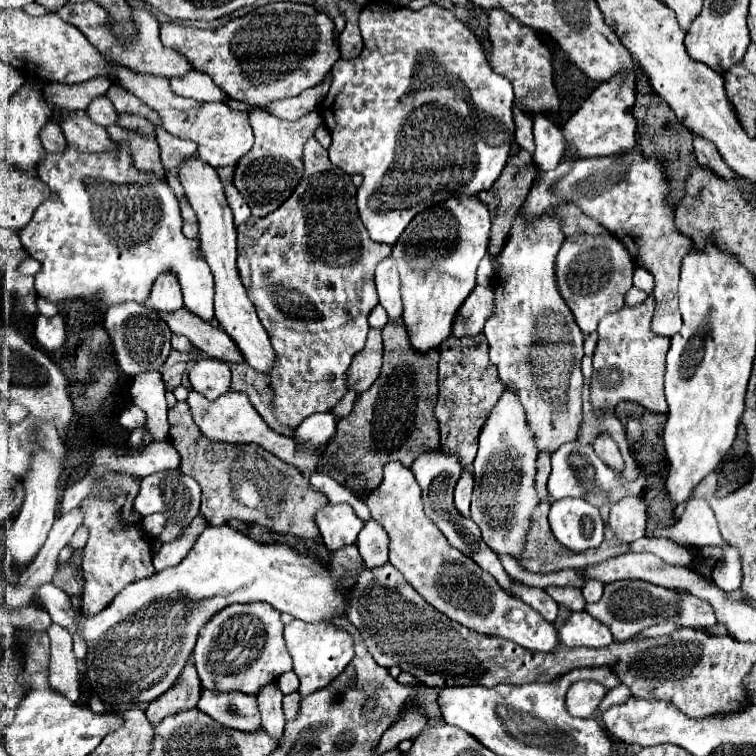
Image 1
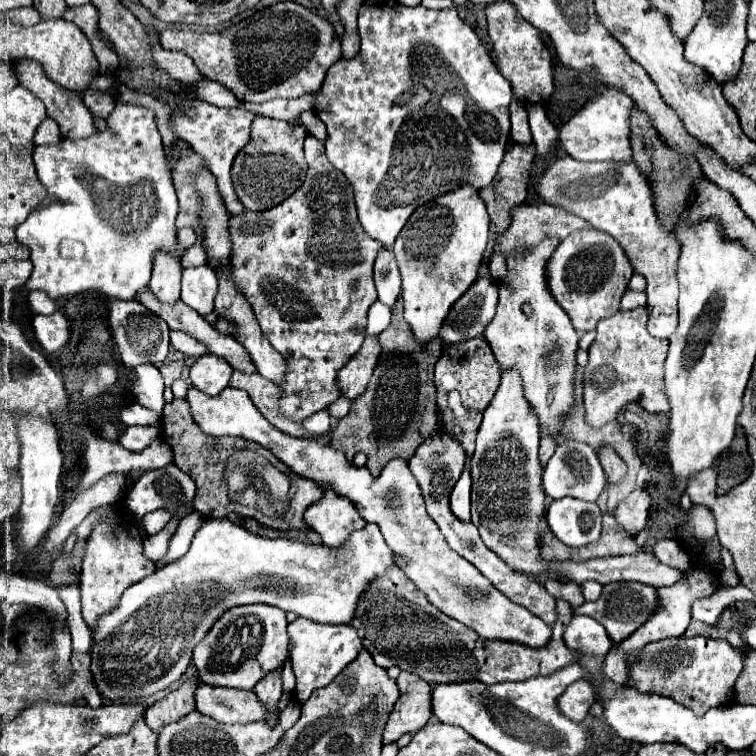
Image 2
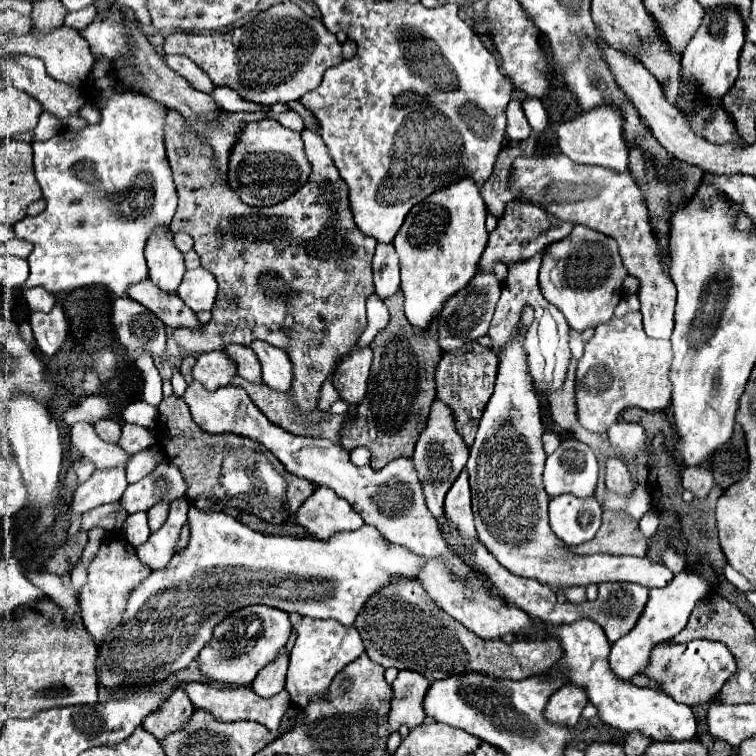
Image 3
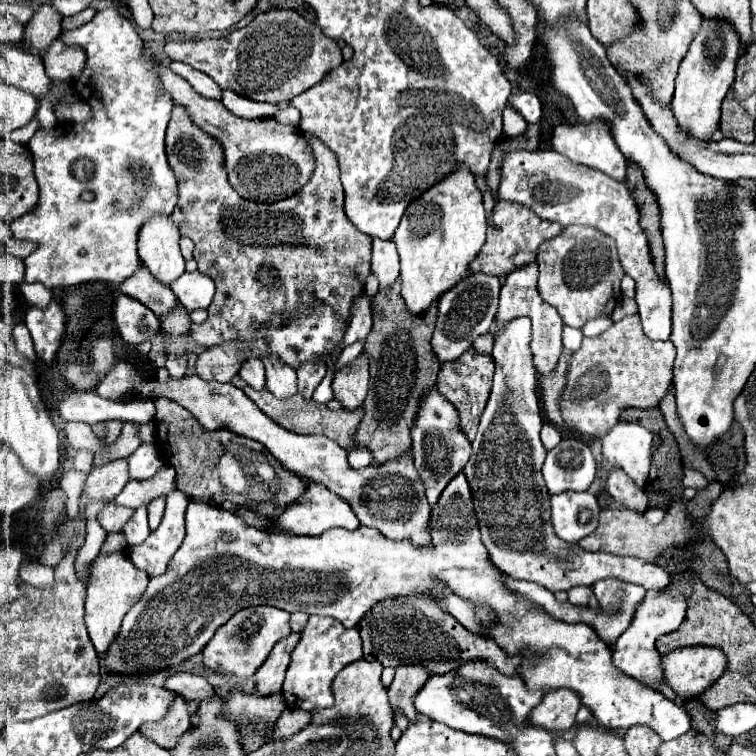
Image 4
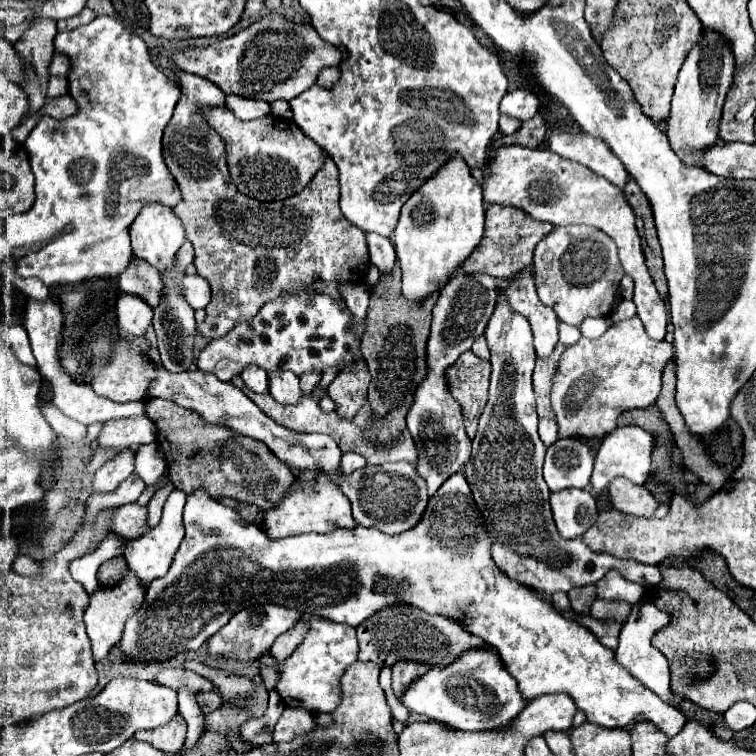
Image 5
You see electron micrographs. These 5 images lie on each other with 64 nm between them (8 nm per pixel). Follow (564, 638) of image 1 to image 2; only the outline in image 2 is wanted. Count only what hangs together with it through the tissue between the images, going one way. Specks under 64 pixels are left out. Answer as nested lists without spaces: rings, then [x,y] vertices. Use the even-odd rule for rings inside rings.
[[[574,616],[574,620],[564,630],[564,644],[572,650],[580,650],[584,654],[580,664],[594,674],[612,648],[612,640],[606,628],[590,616]]]

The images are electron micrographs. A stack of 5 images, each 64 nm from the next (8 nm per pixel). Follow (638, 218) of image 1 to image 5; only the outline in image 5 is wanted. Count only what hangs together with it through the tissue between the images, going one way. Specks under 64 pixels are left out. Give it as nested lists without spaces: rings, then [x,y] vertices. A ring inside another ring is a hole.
[[[504,146],[496,152],[496,158],[488,162],[488,174],[484,180],[484,200],[490,204],[508,204],[530,212],[542,222],[556,226],[568,224],[588,224],[606,232],[618,246],[618,256],[624,272],[634,280],[634,304],[638,306],[638,316],[644,324],[646,334],[652,340],[664,340],[668,326],[668,304],[660,298],[654,280],[644,264],[644,252],[640,244],[640,234],[636,230],[636,216],[628,204],[624,192],[614,188],[612,182],[592,172],[590,168],[570,162],[552,150],[530,150],[524,146]]]

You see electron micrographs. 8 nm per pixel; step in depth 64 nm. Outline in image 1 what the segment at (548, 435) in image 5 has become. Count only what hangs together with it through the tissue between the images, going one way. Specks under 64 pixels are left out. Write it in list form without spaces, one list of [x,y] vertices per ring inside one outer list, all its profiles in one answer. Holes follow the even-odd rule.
[[[542,452],[538,458],[538,472],[536,472],[536,492],[540,500],[548,498],[548,488],[546,488],[548,476],[550,476],[550,456]]]

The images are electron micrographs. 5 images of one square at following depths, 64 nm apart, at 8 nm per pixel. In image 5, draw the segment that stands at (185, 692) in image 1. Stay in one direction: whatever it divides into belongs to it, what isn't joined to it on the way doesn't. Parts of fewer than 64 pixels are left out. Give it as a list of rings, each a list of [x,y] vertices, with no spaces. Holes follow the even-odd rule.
[[[176,714],[168,724],[162,724],[160,728],[152,728],[152,730],[140,730],[136,732],[134,738],[148,742],[162,752],[176,754],[180,752],[186,740],[186,720],[180,714]]]

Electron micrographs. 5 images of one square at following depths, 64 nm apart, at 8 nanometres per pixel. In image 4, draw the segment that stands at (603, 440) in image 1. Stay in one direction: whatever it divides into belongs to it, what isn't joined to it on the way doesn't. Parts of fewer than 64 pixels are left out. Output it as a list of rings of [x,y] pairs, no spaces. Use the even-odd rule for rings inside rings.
[[[612,468],[612,474],[608,474],[606,478],[606,490],[612,498],[620,500],[626,504],[626,508],[630,510],[638,510],[638,512],[644,512],[648,510],[648,494],[644,490],[640,490],[632,478],[622,472],[620,468]]]

